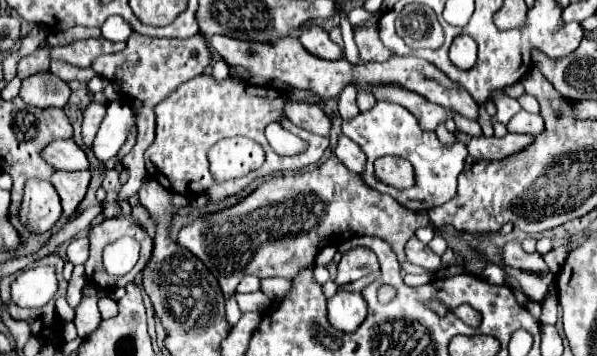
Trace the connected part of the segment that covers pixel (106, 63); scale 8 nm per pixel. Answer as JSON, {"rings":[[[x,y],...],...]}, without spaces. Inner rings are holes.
{"rings":[[[131,35],[127,41],[127,49],[113,55],[101,55],[91,63],[91,69],[109,81],[119,79],[123,87],[125,99],[139,99],[143,101],[143,109],[137,111],[137,143],[135,147],[123,157],[123,165],[129,169],[129,181],[119,191],[119,201],[131,199],[141,183],[147,179],[143,153],[155,139],[155,119],[153,119],[153,107],[161,103],[161,99],[169,97],[181,83],[187,83],[189,79],[201,75],[207,71],[211,63],[211,53],[207,47],[207,41],[203,35],[193,35],[189,39],[157,39],[149,35]]]}

